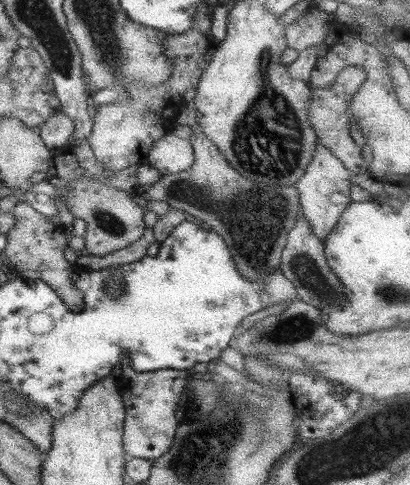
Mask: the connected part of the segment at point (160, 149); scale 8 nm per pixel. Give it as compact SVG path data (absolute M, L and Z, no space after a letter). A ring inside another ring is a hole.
M167 132L161 138L155 139L144 162L163 176L187 170L193 160L190 142Z

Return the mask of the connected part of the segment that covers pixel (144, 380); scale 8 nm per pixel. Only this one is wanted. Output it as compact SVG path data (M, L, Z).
M121 356L120 369L116 374L116 386L121 392L124 404L124 422L123 422L123 450L131 454L133 458L154 461L163 456L173 444L175 431L179 424L176 419L176 406L178 405L183 385L189 378L189 373L183 370L162 369L149 373L133 372L130 369L127 357Z

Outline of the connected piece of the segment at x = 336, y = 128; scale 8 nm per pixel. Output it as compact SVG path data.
M345 67L335 76L335 82L329 88L310 89L310 103L307 107L308 121L316 134L317 141L326 146L341 164L351 173L359 174L368 170L360 155L358 146L349 135L349 120L347 104L351 102L352 94L363 84L366 74L359 67Z

